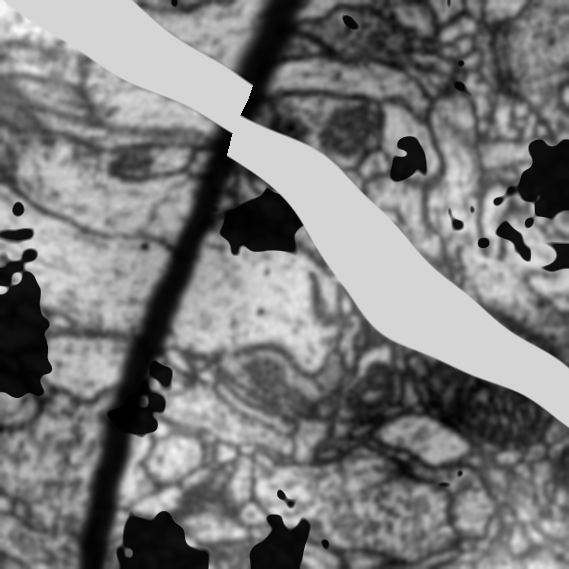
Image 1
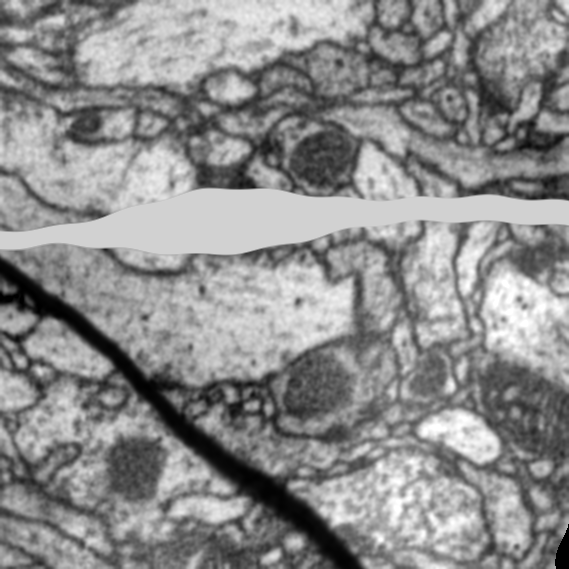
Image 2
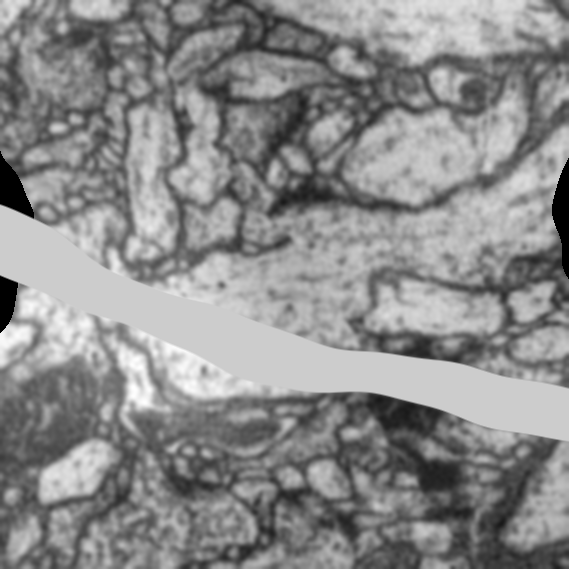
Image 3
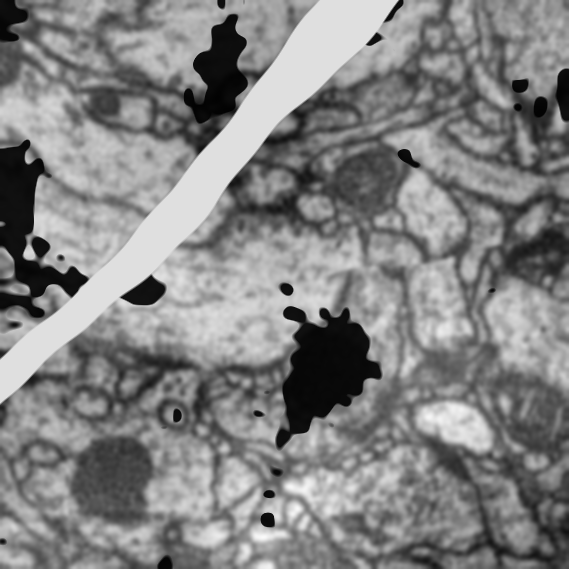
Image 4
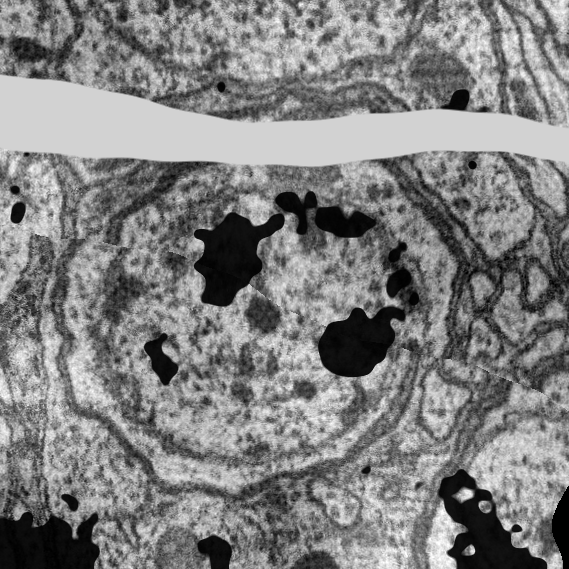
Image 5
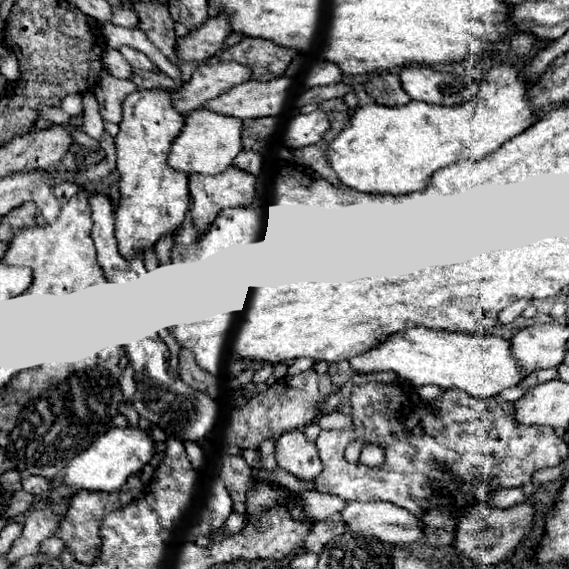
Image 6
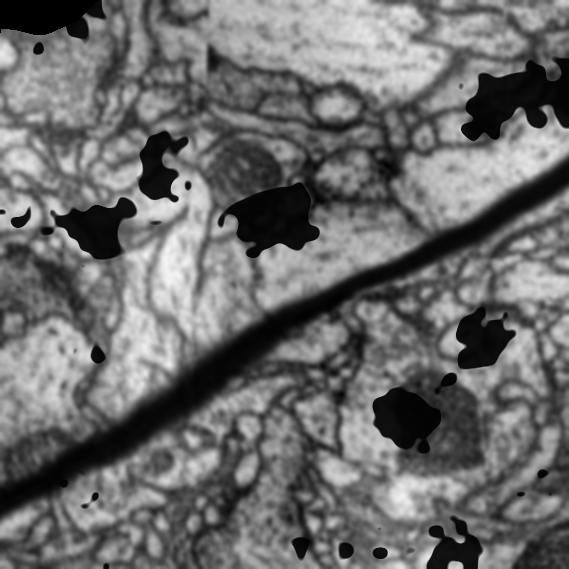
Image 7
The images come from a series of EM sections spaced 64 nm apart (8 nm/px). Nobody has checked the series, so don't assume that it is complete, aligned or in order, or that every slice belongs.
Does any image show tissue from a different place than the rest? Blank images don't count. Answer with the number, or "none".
5

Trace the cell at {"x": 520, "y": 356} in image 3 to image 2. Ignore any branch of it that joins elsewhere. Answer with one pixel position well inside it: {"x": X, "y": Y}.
{"x": 11, "y": 393}

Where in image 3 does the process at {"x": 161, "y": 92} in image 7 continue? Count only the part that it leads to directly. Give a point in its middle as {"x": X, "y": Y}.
{"x": 192, "y": 3}

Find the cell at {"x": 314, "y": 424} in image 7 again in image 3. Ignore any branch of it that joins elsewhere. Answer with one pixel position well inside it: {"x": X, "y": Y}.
{"x": 326, "y": 476}

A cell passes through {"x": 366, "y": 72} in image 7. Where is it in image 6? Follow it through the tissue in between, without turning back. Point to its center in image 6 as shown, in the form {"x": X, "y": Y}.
{"x": 372, "y": 14}

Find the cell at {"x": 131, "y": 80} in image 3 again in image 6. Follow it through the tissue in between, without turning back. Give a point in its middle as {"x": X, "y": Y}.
{"x": 143, "y": 79}

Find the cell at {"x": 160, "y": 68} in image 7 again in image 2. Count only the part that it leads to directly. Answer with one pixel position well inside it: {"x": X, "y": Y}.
{"x": 392, "y": 10}

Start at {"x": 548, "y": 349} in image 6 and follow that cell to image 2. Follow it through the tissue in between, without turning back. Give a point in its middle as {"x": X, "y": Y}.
{"x": 12, "y": 318}

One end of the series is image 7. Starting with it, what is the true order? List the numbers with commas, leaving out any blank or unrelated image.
7, 4, 2, 1, 6, 3

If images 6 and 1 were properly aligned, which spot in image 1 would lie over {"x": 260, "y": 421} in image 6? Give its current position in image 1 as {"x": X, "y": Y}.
{"x": 221, "y": 421}

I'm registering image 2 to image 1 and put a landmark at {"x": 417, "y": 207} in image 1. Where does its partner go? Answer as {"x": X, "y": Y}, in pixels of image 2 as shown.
{"x": 385, "y": 260}

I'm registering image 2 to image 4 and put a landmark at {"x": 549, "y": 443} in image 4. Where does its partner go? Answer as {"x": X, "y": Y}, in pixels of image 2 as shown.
{"x": 554, "y": 449}

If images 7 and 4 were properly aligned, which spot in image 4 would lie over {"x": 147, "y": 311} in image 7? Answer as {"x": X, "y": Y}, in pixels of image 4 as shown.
{"x": 433, "y": 270}

